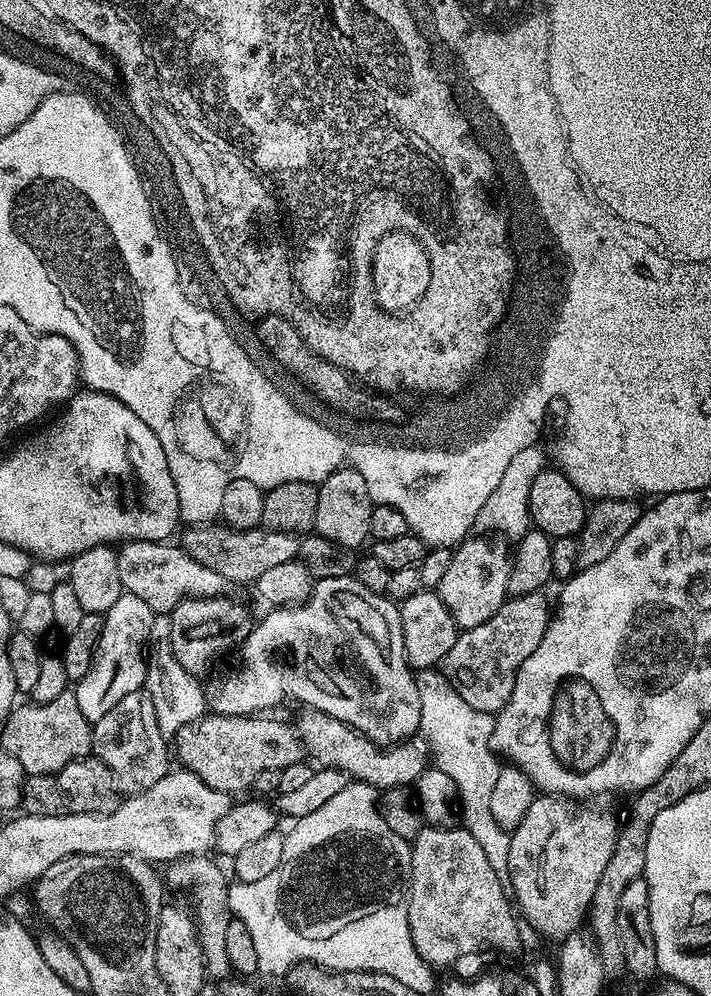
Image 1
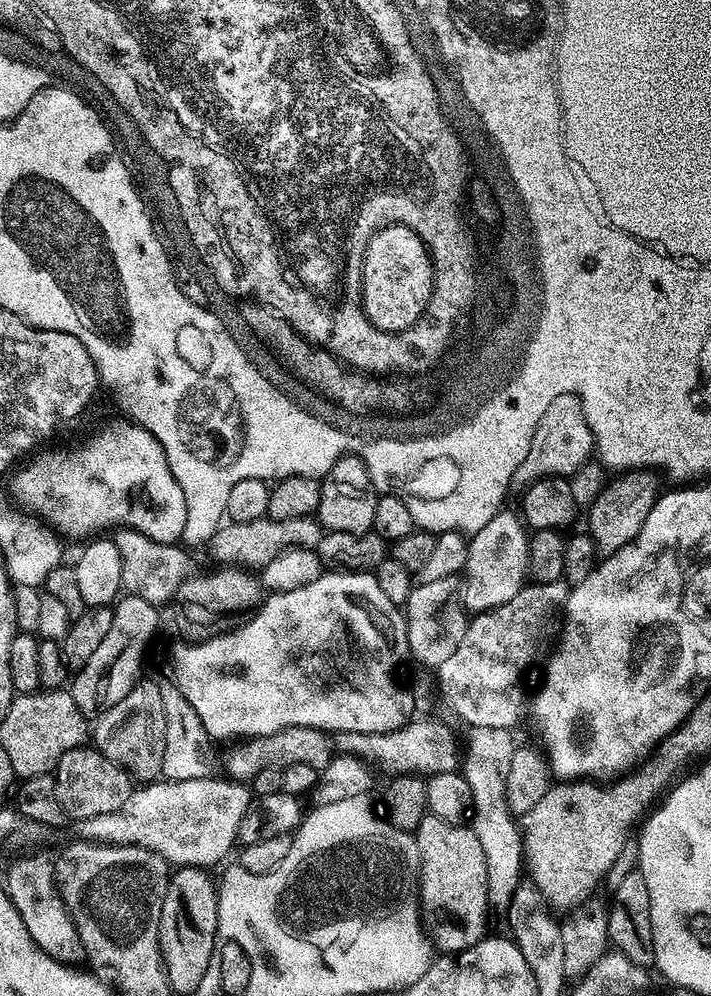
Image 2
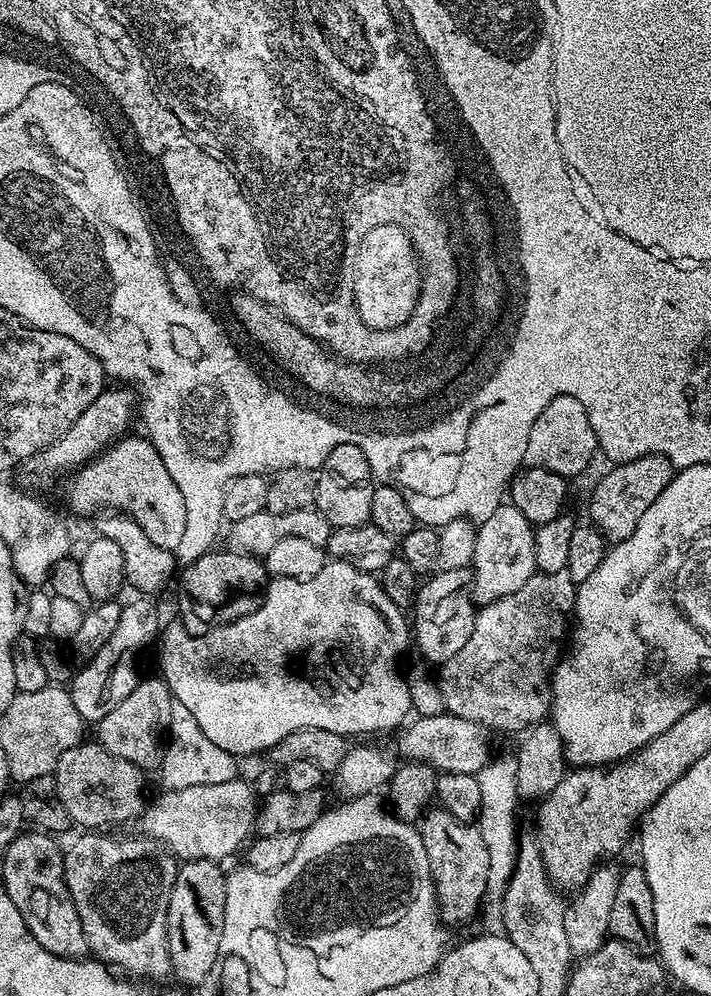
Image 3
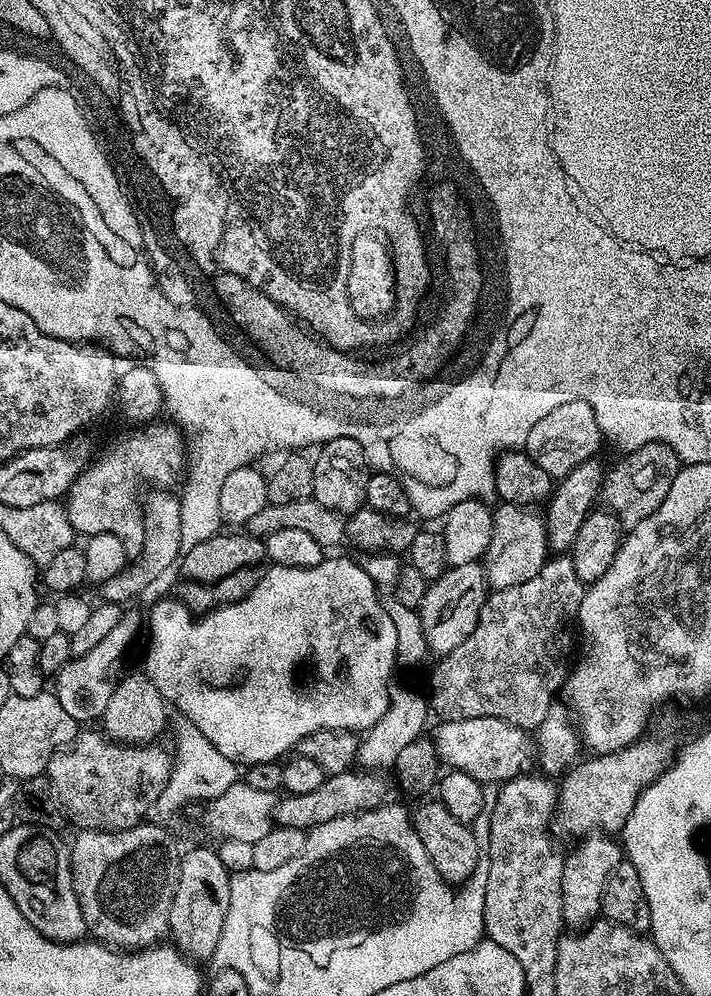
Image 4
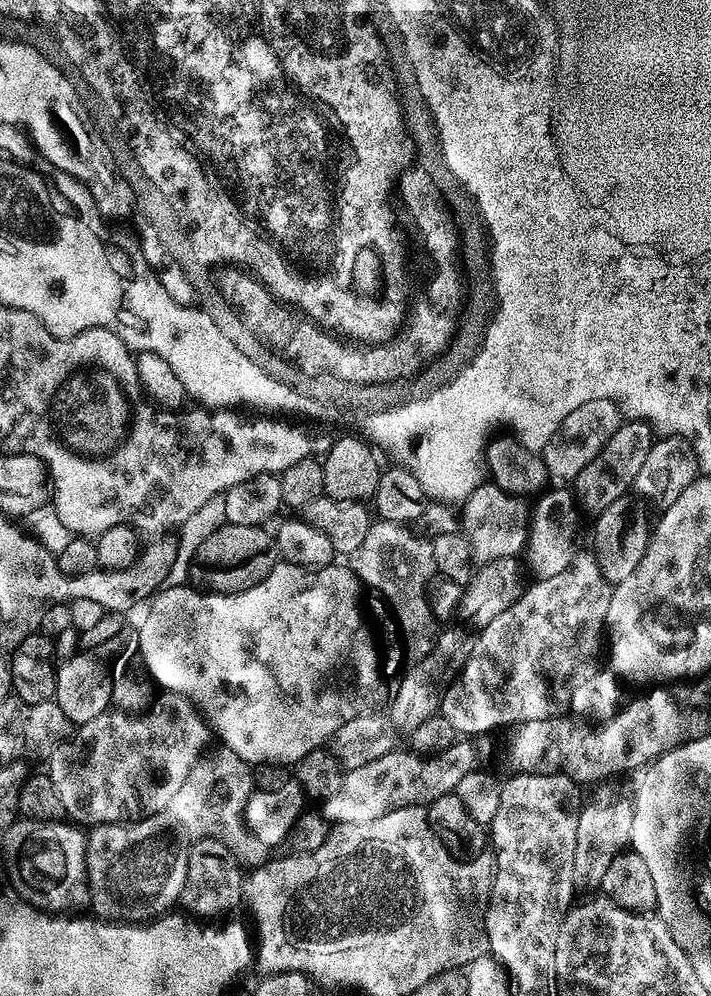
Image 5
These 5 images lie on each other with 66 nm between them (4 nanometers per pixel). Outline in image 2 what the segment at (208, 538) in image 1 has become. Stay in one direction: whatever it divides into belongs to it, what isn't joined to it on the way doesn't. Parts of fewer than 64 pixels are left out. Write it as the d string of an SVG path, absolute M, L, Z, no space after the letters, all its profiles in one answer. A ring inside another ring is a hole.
M267 518L256 521L243 521L239 523L226 522L210 537L206 548L212 551L217 565L231 566L245 570L259 570L265 568L278 554L291 548L315 549L322 535L322 527L318 519L286 518L285 520L270 520Z

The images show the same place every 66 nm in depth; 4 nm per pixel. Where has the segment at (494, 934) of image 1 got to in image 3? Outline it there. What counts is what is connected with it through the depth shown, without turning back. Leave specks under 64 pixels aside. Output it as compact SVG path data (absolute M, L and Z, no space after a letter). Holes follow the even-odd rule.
M439 806L433 807L420 817L418 831L422 838L422 846L426 846L426 858L430 864L432 885L436 888L436 907L441 921L448 926L470 923L475 918L476 911L480 908L480 899L485 899L487 893L487 875L490 863L482 834L476 826L464 824Z

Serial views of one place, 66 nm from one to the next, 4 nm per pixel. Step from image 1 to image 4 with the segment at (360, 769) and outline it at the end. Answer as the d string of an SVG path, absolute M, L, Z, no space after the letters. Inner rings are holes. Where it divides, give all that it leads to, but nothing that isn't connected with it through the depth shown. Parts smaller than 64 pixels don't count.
M502 718L444 720L430 739L436 745L437 757L449 769L470 774L485 786L500 786L527 769L524 767L528 764L528 752L530 756L529 733Z

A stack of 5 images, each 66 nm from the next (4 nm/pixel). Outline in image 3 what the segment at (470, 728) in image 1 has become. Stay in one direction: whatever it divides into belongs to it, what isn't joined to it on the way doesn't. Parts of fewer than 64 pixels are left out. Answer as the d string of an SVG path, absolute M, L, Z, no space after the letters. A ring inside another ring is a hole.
M508 756L495 762L486 764L481 771L476 774L479 782L479 790L482 795L480 802L480 814L476 822L476 827L482 834L482 840L486 845L489 855L490 869L487 875L487 895L496 900L501 899L513 876L516 865L516 854L519 848L518 835L516 836L516 822L514 820L514 810L518 805L516 795L517 764L515 757Z

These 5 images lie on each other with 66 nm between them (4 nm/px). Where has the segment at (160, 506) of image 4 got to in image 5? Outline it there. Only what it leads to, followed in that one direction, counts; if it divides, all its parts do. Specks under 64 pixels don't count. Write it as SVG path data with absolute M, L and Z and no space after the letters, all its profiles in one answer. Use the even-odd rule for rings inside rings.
M160 534L149 539L140 549L139 556L134 563L126 566L126 570L114 570L106 572L97 570L90 574L78 574L77 576L66 576L66 602L87 598L98 602L105 612L131 613L131 608L136 608L145 603L153 595L154 590L159 589L173 575L172 568L175 566L178 544L171 535Z

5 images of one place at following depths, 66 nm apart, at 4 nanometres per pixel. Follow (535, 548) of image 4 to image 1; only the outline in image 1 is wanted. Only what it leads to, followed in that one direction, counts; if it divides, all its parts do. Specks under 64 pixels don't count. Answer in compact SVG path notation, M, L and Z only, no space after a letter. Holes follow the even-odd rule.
M470 536L452 552L448 570L436 590L459 629L480 626L486 619L492 618L507 600L513 559L509 545L507 548L505 544L508 545L500 538Z

